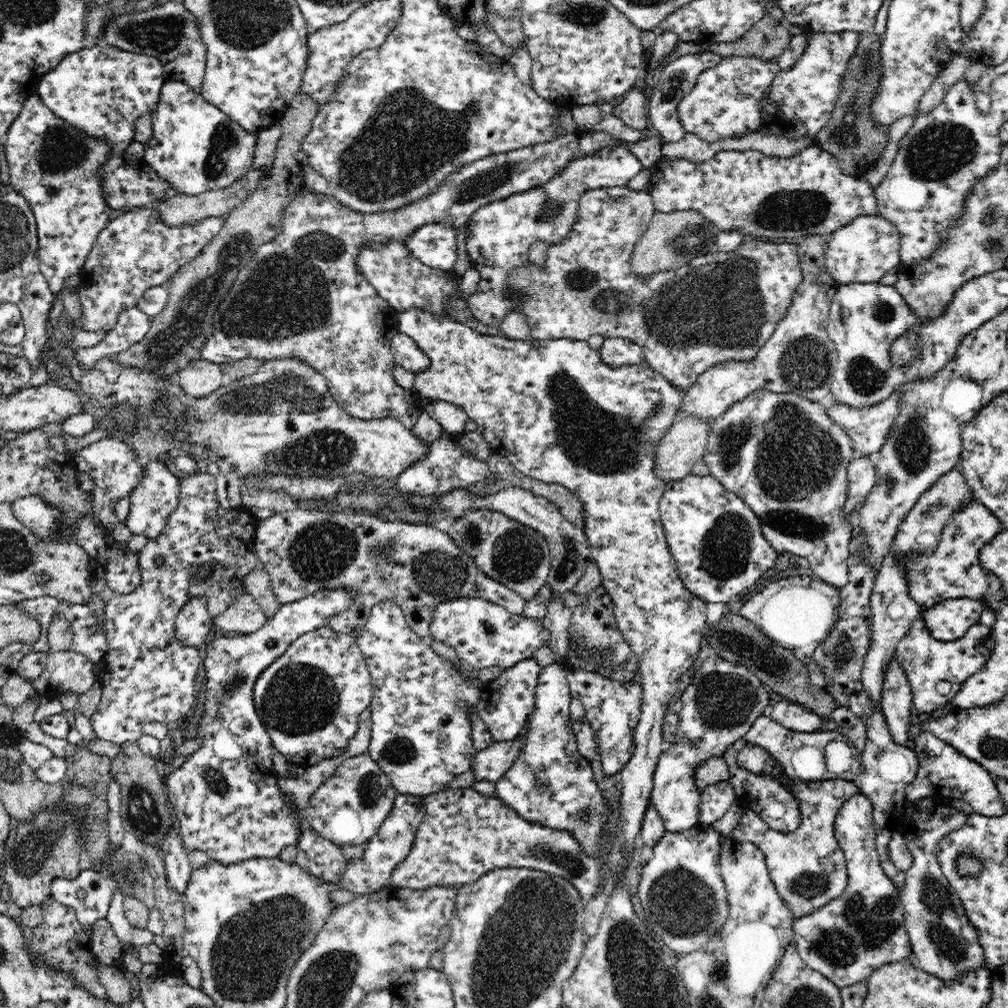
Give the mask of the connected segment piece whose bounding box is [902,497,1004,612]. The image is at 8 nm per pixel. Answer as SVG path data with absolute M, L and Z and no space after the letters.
M976 497L968 500L944 524L939 543L930 552L916 552L904 556L902 569L907 580L909 598L924 608L932 608L944 600L972 597L990 607L994 612L1003 601L1003 588L995 576L988 575L980 567L979 552L984 544L1000 534L1001 524Z

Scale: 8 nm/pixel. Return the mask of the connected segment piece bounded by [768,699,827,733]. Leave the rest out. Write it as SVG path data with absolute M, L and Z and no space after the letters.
M784 699L775 703L768 713L777 723L784 725L784 728L798 732L811 733L827 727L822 725L822 720L816 713Z

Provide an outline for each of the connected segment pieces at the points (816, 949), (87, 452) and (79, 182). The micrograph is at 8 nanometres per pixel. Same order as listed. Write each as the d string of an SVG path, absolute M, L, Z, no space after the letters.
M859 792L838 812L835 836L846 857L848 880L842 896L812 914L796 917L794 944L803 961L839 988L866 981L883 964L912 956L900 889L885 875L876 847L872 802Z
M112 436L94 442L74 455L76 470L86 472L95 484L91 494L93 496L93 514L96 517L96 523L102 529L112 531L118 522L118 518L114 513L116 501L120 498L126 498L132 492L132 489L139 483L145 466L139 465L139 460L131 446L124 440Z
M33 93L20 114L10 125L4 136L5 156L9 166L10 182L14 191L20 191L31 205L36 217L36 228L38 236L39 267L41 273L52 290L54 296L59 299L65 290L66 278L79 275L95 246L99 232L110 220L110 208L105 203L101 189L101 168L114 157L111 145L107 140L93 139L82 133L77 128L58 118L43 102Z

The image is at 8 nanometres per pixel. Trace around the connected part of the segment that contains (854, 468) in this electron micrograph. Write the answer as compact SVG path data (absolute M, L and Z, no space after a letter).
M855 456L848 465L847 473L847 499L841 508L843 514L857 510L877 481L875 464L869 456Z

